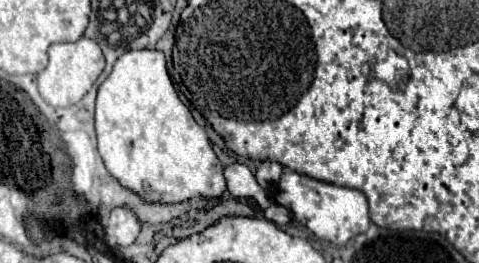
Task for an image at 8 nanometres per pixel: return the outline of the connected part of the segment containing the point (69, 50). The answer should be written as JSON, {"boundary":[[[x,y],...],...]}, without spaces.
{"boundary":[[[81,37],[75,43],[57,43],[49,47],[49,63],[43,71],[37,73],[37,87],[41,97],[53,107],[69,107],[83,99],[83,95],[91,89],[105,67],[105,59],[101,47],[87,37]]]}

